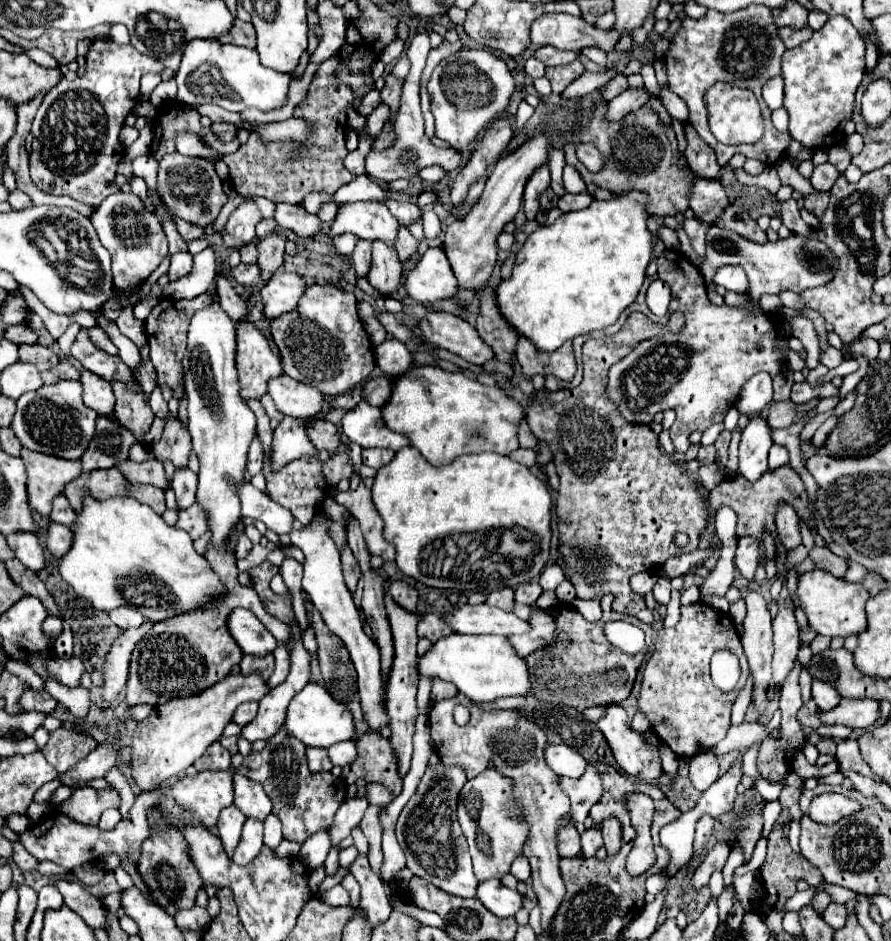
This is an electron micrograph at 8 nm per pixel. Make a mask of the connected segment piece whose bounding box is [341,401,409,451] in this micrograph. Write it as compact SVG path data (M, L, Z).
M361 401L357 407L343 415L343 435L361 447L385 447L399 451L409 445L409 439L401 433L393 433L381 419L381 411Z

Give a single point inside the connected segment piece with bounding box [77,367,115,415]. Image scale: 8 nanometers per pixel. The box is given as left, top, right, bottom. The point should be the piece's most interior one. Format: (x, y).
(97, 394)

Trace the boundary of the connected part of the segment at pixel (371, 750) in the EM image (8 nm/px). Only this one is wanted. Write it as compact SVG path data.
M365 731L355 739L357 759L343 767L341 777L347 785L353 785L355 779L363 777L367 783L381 783L393 795L401 793L403 781L397 775L397 763L391 751L391 745L377 731Z

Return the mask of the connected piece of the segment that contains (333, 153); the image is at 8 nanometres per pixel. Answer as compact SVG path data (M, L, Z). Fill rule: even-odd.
M337 55L323 61L309 85L307 99L295 107L295 117L303 117L317 127L305 143L261 143L257 135L251 135L237 153L223 157L229 167L229 179L239 195L259 195L267 197L273 203L301 205L309 193L335 195L341 185L355 179L355 175L349 173L343 165L343 159L349 153L349 149L345 147L347 107L355 97L349 87L337 83L339 65L341 59L337 59ZM293 149L299 149L301 155L287 159Z

